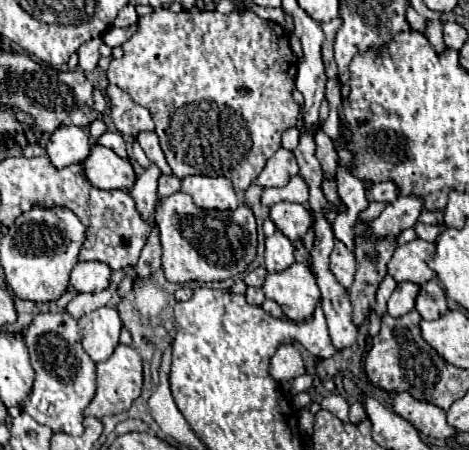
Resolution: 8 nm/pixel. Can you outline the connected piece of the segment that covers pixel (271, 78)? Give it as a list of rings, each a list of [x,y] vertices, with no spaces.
[[[156,9],[152,15],[138,17],[138,29],[128,41],[122,43],[122,51],[124,51],[124,55],[120,59],[110,61],[110,69],[106,71],[106,77],[110,73],[110,83],[112,85],[118,85],[122,91],[126,91],[132,97],[134,103],[138,103],[138,105],[142,105],[150,111],[150,115],[156,123],[156,135],[160,137],[160,147],[166,155],[168,165],[172,167],[172,171],[178,179],[182,179],[186,175],[210,175],[210,177],[214,177],[214,175],[220,175],[220,169],[222,169],[224,177],[228,177],[232,181],[234,191],[242,193],[256,181],[258,173],[266,165],[266,159],[270,159],[270,155],[274,155],[274,151],[280,149],[282,131],[298,125],[300,105],[296,105],[294,99],[292,99],[298,57],[290,49],[286,31],[278,23],[260,19],[252,11],[238,11],[236,9],[236,11],[224,15],[224,13],[218,13],[218,11],[196,11],[196,13],[180,11],[180,13],[174,13],[170,9]]]

